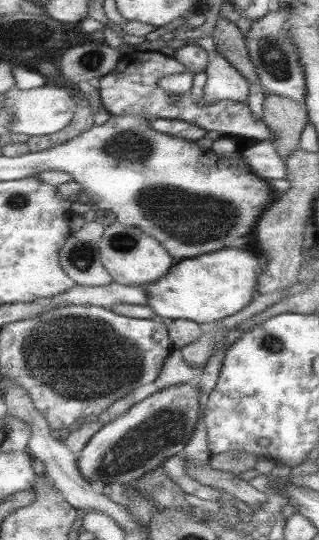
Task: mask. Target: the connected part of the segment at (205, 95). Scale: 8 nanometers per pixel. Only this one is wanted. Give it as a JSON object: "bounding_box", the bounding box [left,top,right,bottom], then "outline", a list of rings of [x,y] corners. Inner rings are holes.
{"bounding_box":[200,55,248,106],"outline":[[[221,55],[208,58],[204,73],[206,79],[200,98],[201,106],[219,100],[247,104],[248,80]]]}

